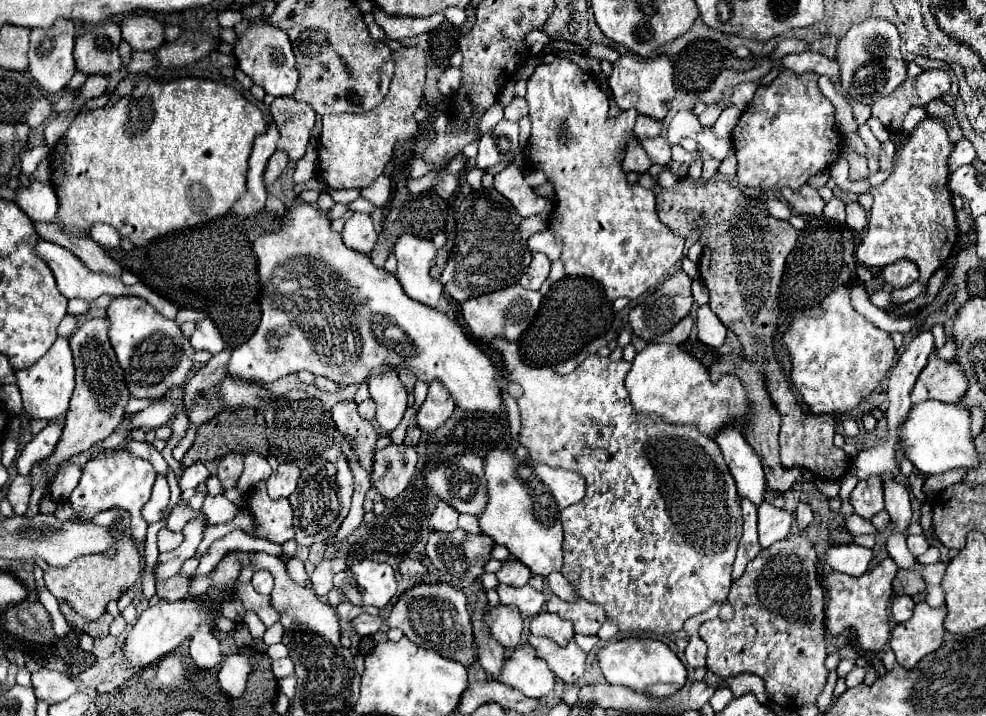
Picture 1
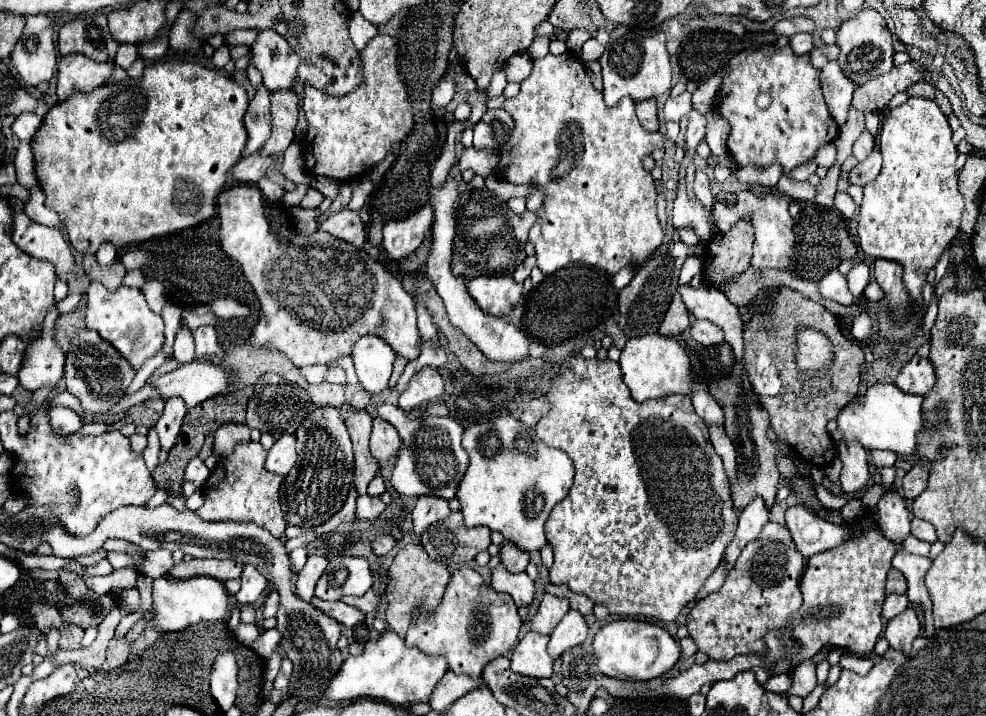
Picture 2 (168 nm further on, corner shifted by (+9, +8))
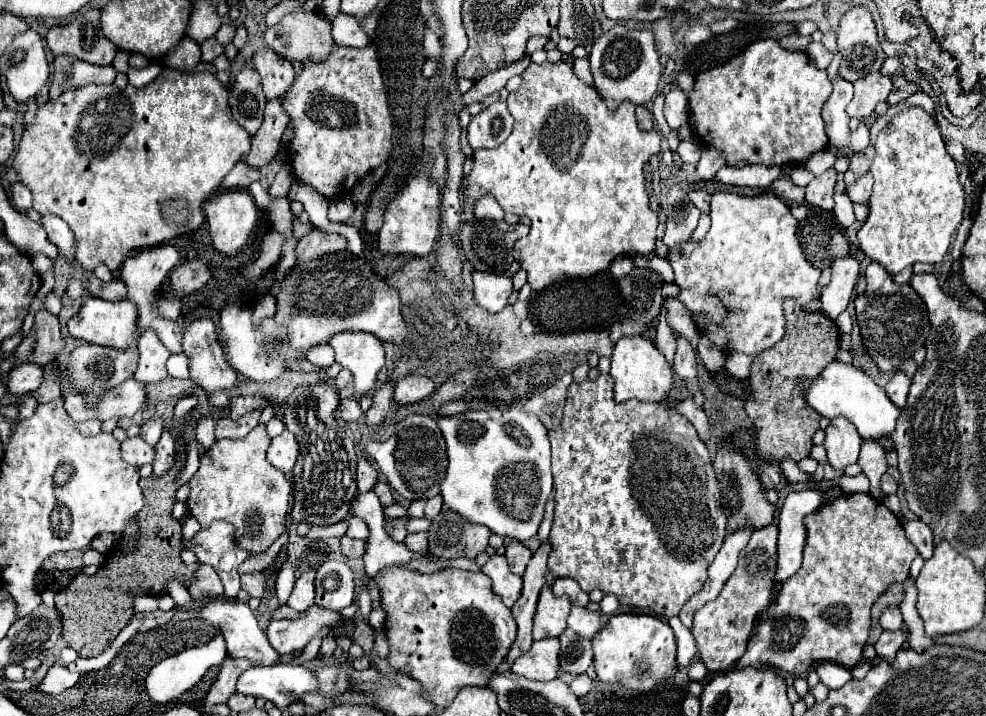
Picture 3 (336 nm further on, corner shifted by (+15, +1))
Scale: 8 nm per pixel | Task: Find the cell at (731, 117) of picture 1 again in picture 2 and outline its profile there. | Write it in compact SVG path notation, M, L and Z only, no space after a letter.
M711 109L707 113L707 137L705 137L705 141L711 149L711 155L715 155L715 157L727 153L725 143L727 143L727 137L729 137L729 127L725 123L727 121L715 109Z

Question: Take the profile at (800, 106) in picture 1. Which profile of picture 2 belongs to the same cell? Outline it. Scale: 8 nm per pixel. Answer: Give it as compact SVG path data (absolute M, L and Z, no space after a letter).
M775 45L745 49L729 61L729 69L719 87L715 107L719 109L721 117L725 117L727 123L731 125L727 147L729 155L737 161L739 167L745 165L767 167L777 161L783 165L785 171L791 171L793 167L811 161L821 145L831 143L837 137L839 129L825 107L819 75L821 71L817 71L811 65L809 55L795 55L789 45L783 49Z

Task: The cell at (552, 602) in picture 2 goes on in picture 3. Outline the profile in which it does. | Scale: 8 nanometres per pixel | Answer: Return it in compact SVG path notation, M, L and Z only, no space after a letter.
M543 586L537 602L537 614L533 620L533 638L543 640L549 636L559 636L565 630L569 608L571 604L565 596L555 598L551 586Z

